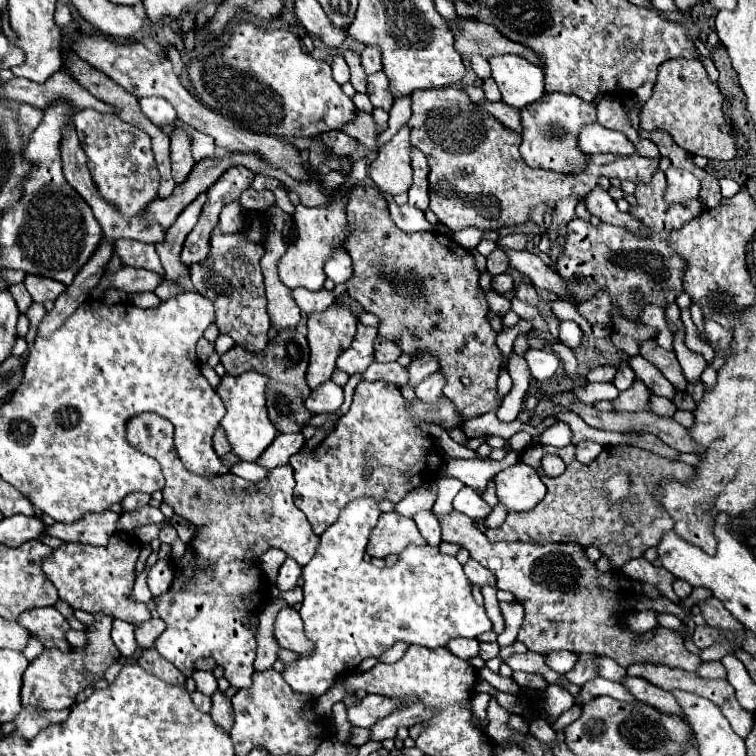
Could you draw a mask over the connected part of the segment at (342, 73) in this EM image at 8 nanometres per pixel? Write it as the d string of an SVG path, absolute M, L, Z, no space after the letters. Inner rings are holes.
M337 56L337 58L333 60L331 68L333 68L333 78L335 78L337 84L345 84L345 82L349 82L349 68L347 68L343 56Z

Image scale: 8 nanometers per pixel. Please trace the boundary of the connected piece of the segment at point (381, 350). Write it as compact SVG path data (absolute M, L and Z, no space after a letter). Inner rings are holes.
M385 340L383 342L377 342L375 344L375 360L377 362L391 362L391 360L397 360L401 356L401 348L391 342L391 340Z

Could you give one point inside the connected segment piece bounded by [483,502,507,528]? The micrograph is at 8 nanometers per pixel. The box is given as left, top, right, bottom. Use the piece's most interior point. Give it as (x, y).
(499, 512)

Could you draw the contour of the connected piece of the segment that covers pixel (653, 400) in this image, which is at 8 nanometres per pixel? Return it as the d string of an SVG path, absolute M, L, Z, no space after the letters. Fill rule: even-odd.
M651 396L649 398L649 412L651 414L657 414L657 416L665 416L665 418L673 418L673 414L677 412L675 404L667 398L661 398L661 396Z

